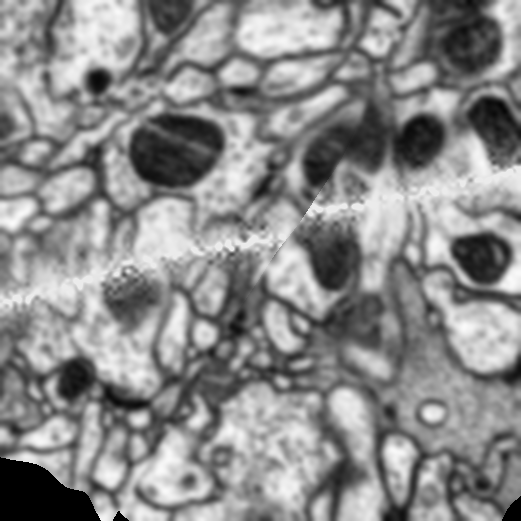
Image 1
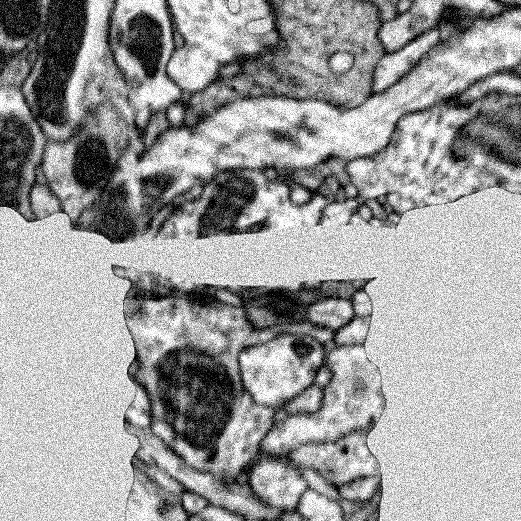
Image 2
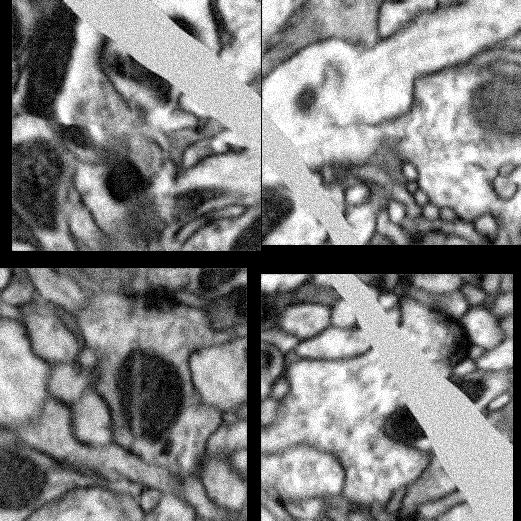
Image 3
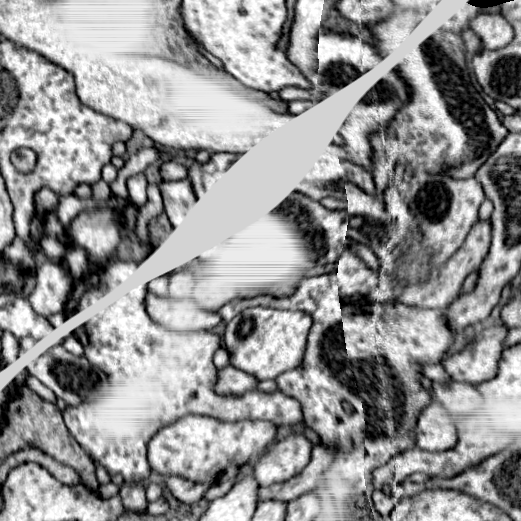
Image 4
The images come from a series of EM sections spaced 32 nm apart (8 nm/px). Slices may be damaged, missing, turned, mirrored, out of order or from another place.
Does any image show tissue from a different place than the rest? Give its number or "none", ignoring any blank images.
none

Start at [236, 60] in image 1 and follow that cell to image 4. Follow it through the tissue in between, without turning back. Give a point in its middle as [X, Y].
[457, 400]

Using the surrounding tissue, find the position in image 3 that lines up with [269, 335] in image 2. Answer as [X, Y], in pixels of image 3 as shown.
[223, 336]

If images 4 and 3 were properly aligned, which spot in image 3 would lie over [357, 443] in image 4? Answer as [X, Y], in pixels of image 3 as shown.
[165, 483]

